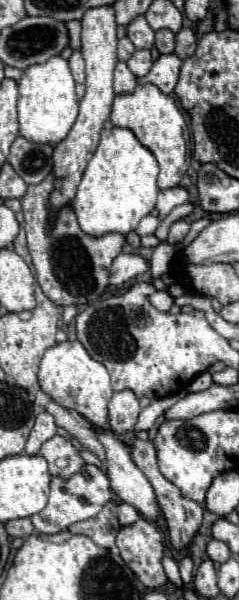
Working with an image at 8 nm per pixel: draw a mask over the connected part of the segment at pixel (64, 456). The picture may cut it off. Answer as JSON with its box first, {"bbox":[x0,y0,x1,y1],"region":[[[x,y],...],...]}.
{"bbox":[40,434,84,478],"region":[[[58,434],[42,444],[40,454],[48,460],[52,476],[70,478],[72,474],[82,472],[84,460],[80,458],[78,450],[66,438],[62,438]]]}

